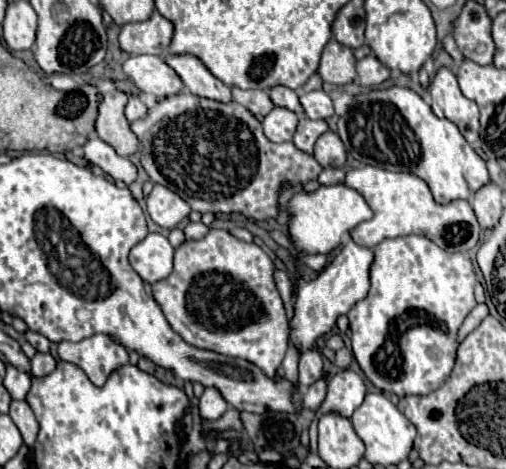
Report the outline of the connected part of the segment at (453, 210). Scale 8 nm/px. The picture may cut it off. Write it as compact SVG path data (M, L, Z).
M361 167L351 169L345 177L345 183L357 189L373 209L373 219L363 221L351 231L353 241L363 247L375 247L383 239L405 235L423 235L445 251L469 251L479 243L481 225L469 201L455 199L447 205L439 205L433 201L427 183L413 173L393 173L379 167Z

